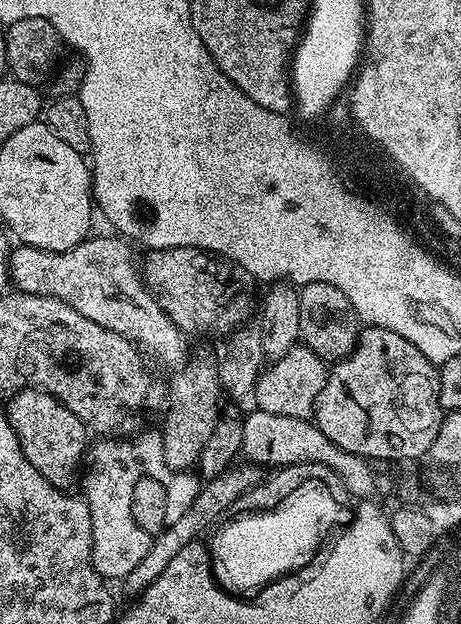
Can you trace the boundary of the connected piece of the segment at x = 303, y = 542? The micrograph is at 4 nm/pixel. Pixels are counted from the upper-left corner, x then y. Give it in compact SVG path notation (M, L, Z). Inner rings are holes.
M315 479L298 486L289 498L268 512L255 512L235 517L210 540L212 572L216 583L228 590L251 594L273 580L304 568L315 559L318 546L336 525L351 521L351 509L342 508L325 479Z

